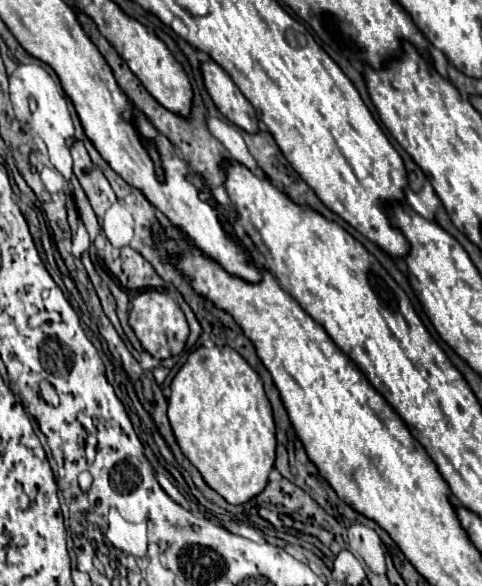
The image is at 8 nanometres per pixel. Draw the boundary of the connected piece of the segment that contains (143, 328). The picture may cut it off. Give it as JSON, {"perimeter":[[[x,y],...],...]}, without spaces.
{"perimeter":[[[147,289],[140,292],[138,296],[134,296],[132,308],[128,314],[128,322],[134,328],[134,334],[140,340],[142,348],[158,360],[176,356],[184,350],[184,344],[188,338],[188,322],[184,318],[184,312],[180,310],[180,306],[170,298],[167,292]]]}

